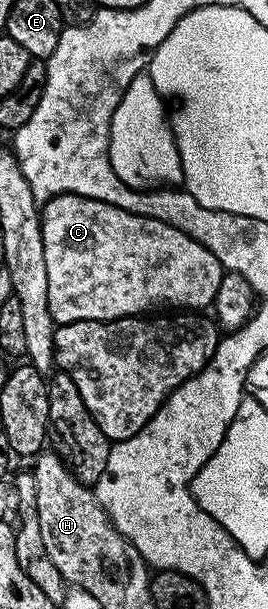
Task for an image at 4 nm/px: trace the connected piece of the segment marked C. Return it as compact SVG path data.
M61 193L57 197L44 202L41 209L41 230L43 231L43 259L47 259L47 303L51 309L51 315L57 325L66 325L76 321L114 321L116 317L135 317L145 315L148 309L157 309L160 305L178 305L181 311L201 311L212 306L215 299L215 291L219 291L219 283L223 276L223 266L219 259L203 243L191 239L179 227L163 223L159 219L144 217L138 213L132 213L126 209L115 207L111 203L103 203L99 199L80 197L74 193Z

